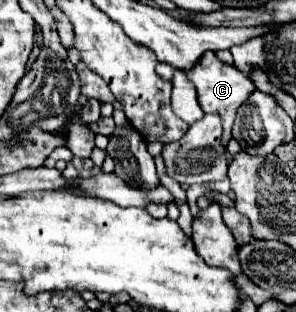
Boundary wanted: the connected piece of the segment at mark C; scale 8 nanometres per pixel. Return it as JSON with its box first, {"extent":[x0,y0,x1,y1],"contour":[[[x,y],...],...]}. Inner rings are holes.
{"extent":[187,52,255,146],"contour":[[[213,52],[203,54],[203,58],[195,64],[195,68],[191,68],[191,72],[187,72],[187,78],[197,88],[199,104],[201,104],[203,112],[221,116],[221,120],[223,120],[223,146],[227,146],[227,142],[231,140],[231,126],[237,116],[237,110],[255,92],[255,84],[251,82],[251,78],[247,74],[239,72],[235,66],[219,62]]]}

